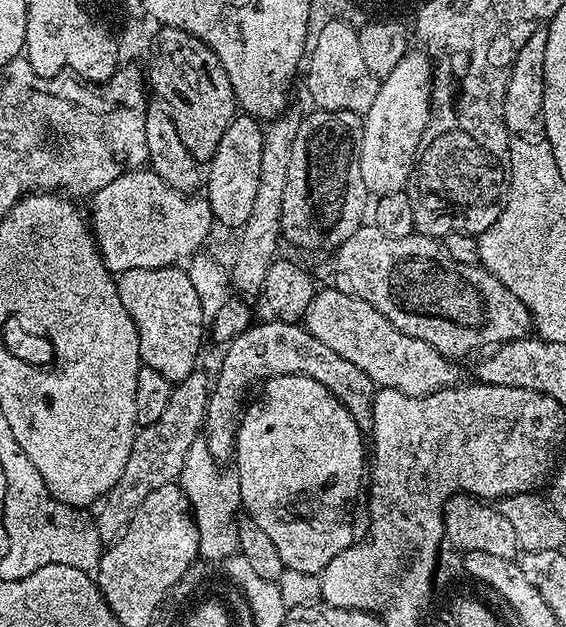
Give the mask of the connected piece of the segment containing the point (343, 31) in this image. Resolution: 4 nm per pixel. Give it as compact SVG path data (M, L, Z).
M325 19L320 33L315 33L310 44L310 55L306 60L306 72L308 68L308 96L313 100L315 107L322 112L333 112L334 110L350 110L351 112L365 113L374 106L374 98L380 89L380 80L366 66L362 55L362 49L358 46L358 31L351 28L344 21Z

